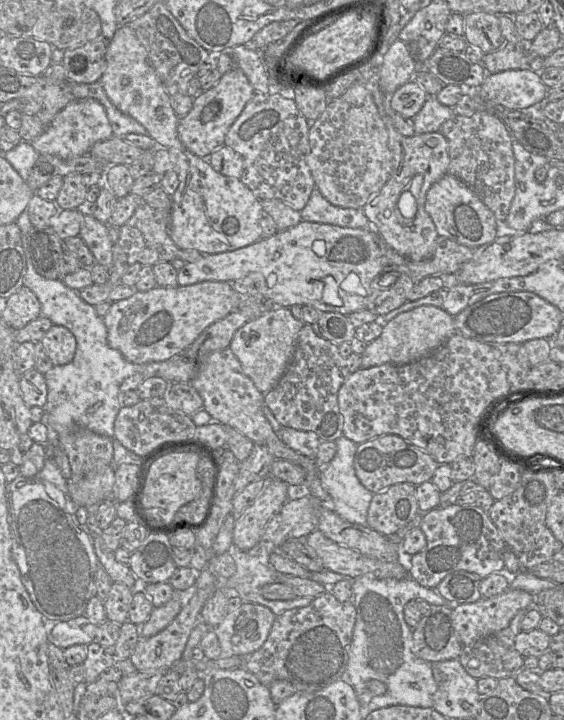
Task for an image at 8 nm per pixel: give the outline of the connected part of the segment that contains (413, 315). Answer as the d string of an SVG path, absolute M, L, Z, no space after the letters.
M423 305L403 312L388 322L381 335L367 345L361 354L361 368L416 362L437 350L455 333L454 317L436 306Z

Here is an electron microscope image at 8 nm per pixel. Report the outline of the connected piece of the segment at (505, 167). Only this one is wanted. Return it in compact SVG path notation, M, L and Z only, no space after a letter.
M492 114L455 115L443 123L439 132L448 143L448 174L467 185L494 214L505 221L515 195L515 158L512 137L504 123Z

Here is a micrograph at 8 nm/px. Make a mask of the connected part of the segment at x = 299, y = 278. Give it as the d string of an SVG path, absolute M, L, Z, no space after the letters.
M301 220L293 227L278 231L268 238L259 239L246 247L216 254L204 254L201 259L186 263L178 271L177 280L180 286L187 286L205 281L234 282L253 272L260 272L265 278L269 274L276 274L277 281L273 288L266 291L265 299L275 307L310 305L321 312L349 315L366 309L373 279L388 266L383 245L384 242L372 227L347 228Z

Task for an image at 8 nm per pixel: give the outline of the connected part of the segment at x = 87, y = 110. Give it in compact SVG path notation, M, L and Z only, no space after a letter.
M79 99L69 103L52 120L48 128L30 144L41 155L74 158L89 153L92 146L113 136L104 106L95 99Z

